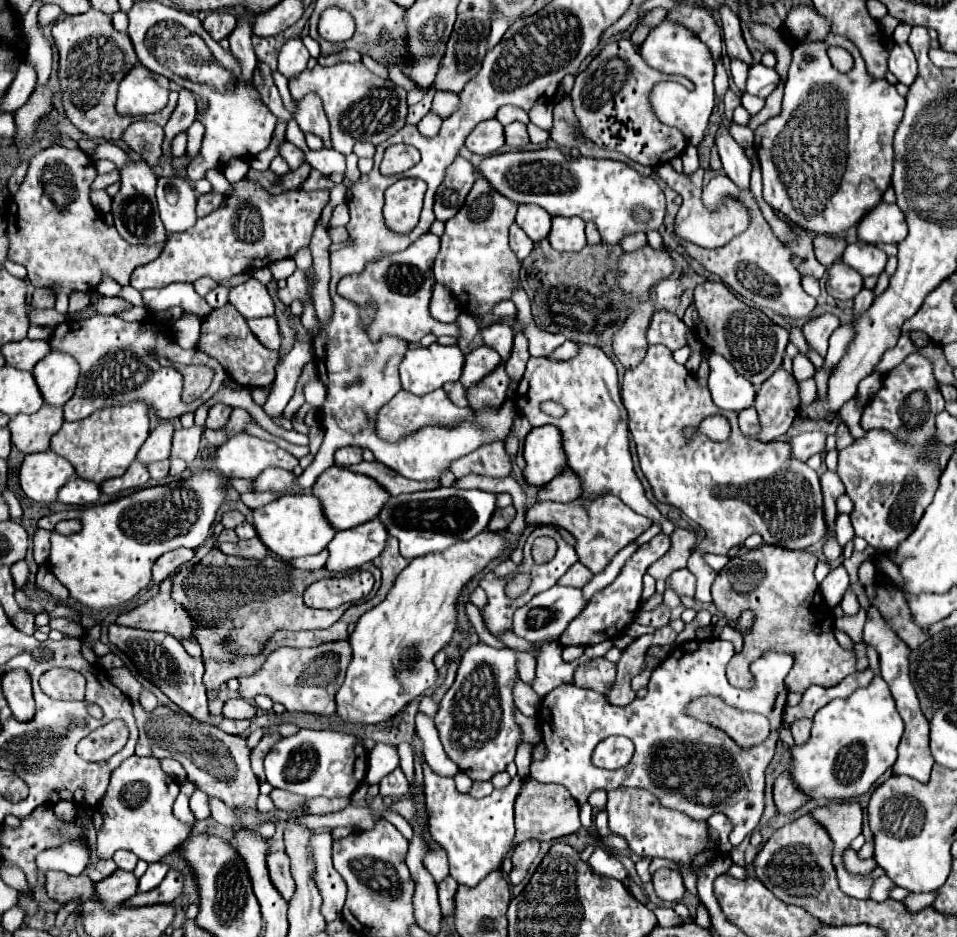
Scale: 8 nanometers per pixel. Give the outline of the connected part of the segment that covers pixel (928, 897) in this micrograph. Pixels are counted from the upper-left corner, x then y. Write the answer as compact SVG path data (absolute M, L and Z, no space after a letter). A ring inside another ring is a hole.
M930 891L930 893L916 893L916 895L910 895L908 899L904 899L902 902L906 905L908 911L920 911L920 909L932 905L934 899L936 899L936 893Z

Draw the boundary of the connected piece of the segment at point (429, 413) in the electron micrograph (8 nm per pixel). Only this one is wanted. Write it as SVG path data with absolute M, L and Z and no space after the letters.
M444 389L432 391L430 395L410 395L408 391L400 391L396 393L378 413L376 413L376 433L380 435L380 439L396 443L400 439L406 439L408 435L412 435L414 431L422 429L422 427L456 427L460 423L472 423L474 421L474 411L470 407L456 407L454 403L450 403L448 395Z

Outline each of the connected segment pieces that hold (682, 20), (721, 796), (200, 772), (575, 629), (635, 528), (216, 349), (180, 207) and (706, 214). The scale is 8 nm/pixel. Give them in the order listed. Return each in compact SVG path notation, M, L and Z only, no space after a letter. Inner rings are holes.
M678 5L674 11L668 13L668 19L672 23L678 23L678 25L694 31L694 35L698 35L698 39L702 39L702 43L708 45L714 63L718 63L722 59L722 37L720 37L718 25L704 7Z
M722 639L680 643L672 649L668 659L654 669L646 697L634 699L626 707L610 705L604 695L578 689L576 685L554 689L542 701L536 717L548 755L544 761L532 761L530 777L540 783L564 785L580 805L586 803L594 789L610 791L614 787L642 787L652 791L664 807L684 811L696 821L722 811L734 825L732 845L740 845L746 835L752 835L758 827L764 811L764 771L774 757L778 727L782 725L788 695L784 677L792 669L794 657L780 651L764 651L764 655L754 661L756 687L754 693L750 693L750 689L732 687L726 679L726 665L734 653L734 645ZM704 695L728 699L728 705L740 711L766 715L772 727L768 739L762 745L744 751L738 749L722 729L690 717L686 711L688 703ZM610 735L624 735L636 747L632 761L616 771L592 765L594 747Z
M134 701L134 717L140 729L136 743L136 755L146 757L172 757L182 763L188 779L206 795L218 797L232 809L256 809L258 779L250 769L250 749L242 737L228 735L214 725L198 723L184 711L172 711L170 707L158 705L146 713L140 703Z
M656 535L652 541L644 543L630 559L628 559L628 565L624 565L624 569L620 571L618 579L602 589L600 593L594 595L594 599L590 599L590 603L584 607L582 615L578 615L578 619L574 619L570 623L570 627L566 627L566 631L560 635L560 643L562 645L580 645L580 647L586 647L586 645L596 645L596 643L602 643L606 639L612 639L616 637L622 629L626 629L634 617L636 617L636 611L638 611L638 605L640 605L640 595L642 595L642 577L646 573L646 569L658 561L666 551L670 549L670 537L668 535Z
M602 493L596 499L576 499L570 503L554 503L554 501L540 501L534 507L526 511L526 523L528 525L542 525L542 523L554 523L570 532L576 539L575 551L578 551L578 559L582 565L586 565L592 573L604 571L604 567L612 561L612 557L638 539L652 523L644 515L634 513L630 507L622 503L616 495Z
M224 305L222 309L214 309L210 317L202 319L202 329L200 329L200 339L196 343L196 349L214 357L228 373L232 381L236 381L242 387L268 387L274 383L274 365L280 357L280 351L270 351L266 349L256 335L250 331L246 319L234 311L234 307Z
M160 177L158 179L158 207L160 217L168 233L186 231L196 221L196 191L184 177Z
M666 163L666 165L662 165L662 167L656 167L654 171L656 171L656 175L658 175L664 183L668 183L668 187L672 187L672 189L674 189L678 195L682 195L682 199L684 199L684 203L680 205L680 211L678 211L678 215L676 215L676 225L674 225L676 235L678 235L680 239L690 241L690 243L699 245L699 247L715 249L725 245L732 237L736 237L738 233L742 233L742 231L748 227L748 221L750 221L748 211L746 211L744 205L736 203L734 199L726 199L726 203L724 203L716 213L710 213L710 211L702 205L700 193L702 193L702 175L704 175L704 169L698 169L694 175L688 177L688 175L684 175L684 173L676 173L676 171L672 169L672 165Z

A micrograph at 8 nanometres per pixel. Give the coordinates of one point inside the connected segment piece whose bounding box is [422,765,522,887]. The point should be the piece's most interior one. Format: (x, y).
(478, 832)

